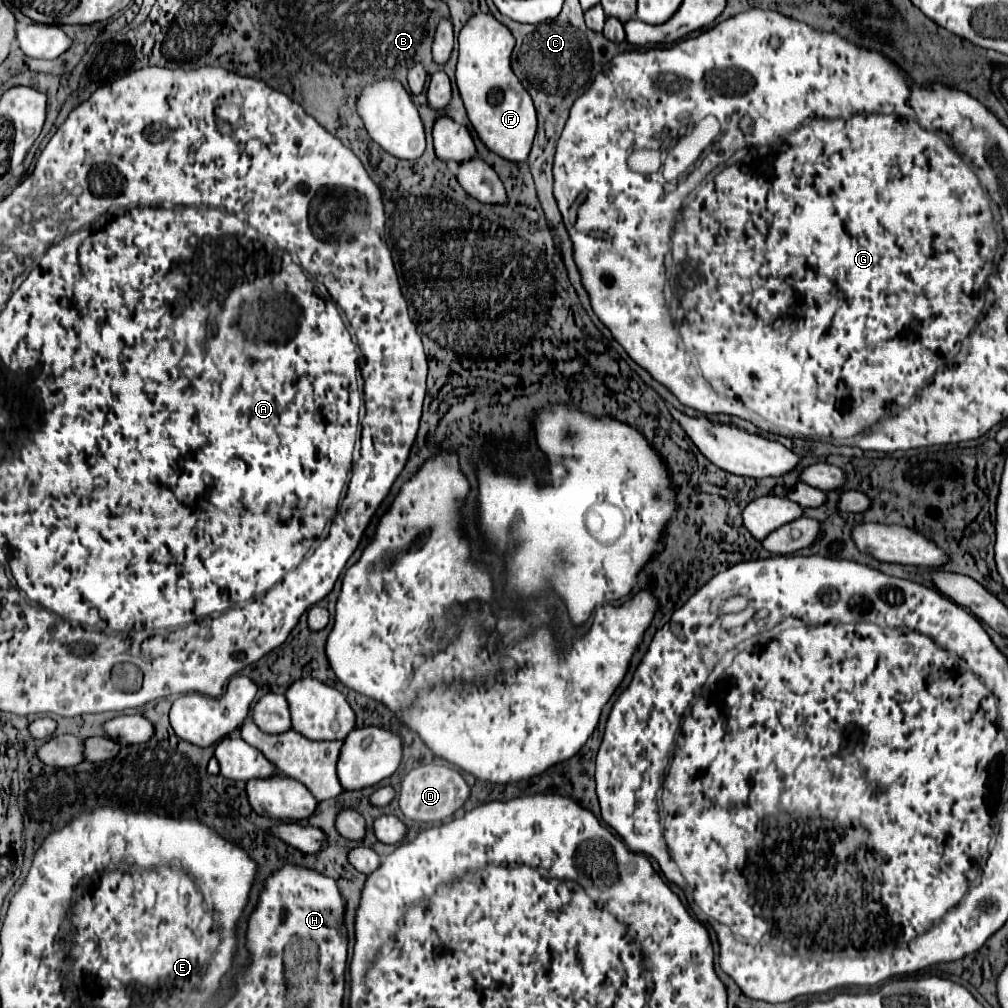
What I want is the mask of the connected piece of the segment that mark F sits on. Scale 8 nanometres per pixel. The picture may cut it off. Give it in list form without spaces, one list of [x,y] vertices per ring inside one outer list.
[[[491,13],[473,15],[459,33],[459,63],[455,77],[467,117],[479,139],[495,155],[513,163],[523,163],[533,145],[537,113],[531,95],[523,89],[511,69],[513,47],[515,39],[511,37],[511,31]]]

